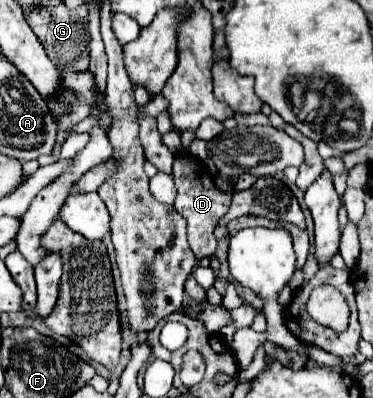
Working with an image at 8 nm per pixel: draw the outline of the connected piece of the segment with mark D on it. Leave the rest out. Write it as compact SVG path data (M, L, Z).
M177 153L175 163L173 163L173 177L175 177L175 187L177 187L177 197L173 207L185 217L187 221L187 241L191 251L195 253L197 259L211 257L217 247L217 239L213 235L213 229L217 227L217 221L229 211L231 205L231 191L221 191L215 185L215 177L209 173L207 165L193 157L191 153Z

